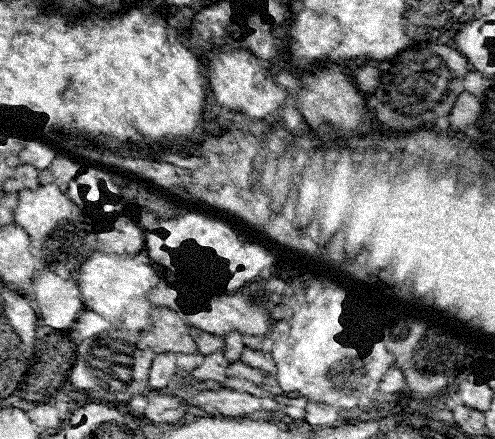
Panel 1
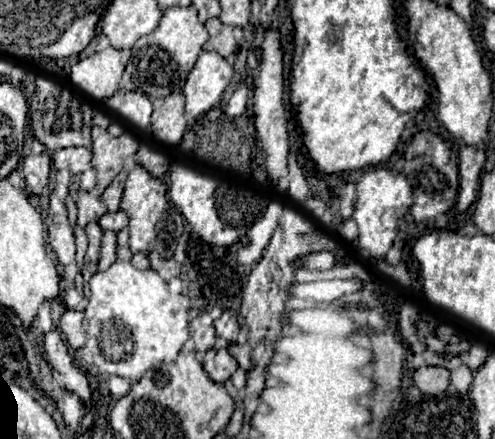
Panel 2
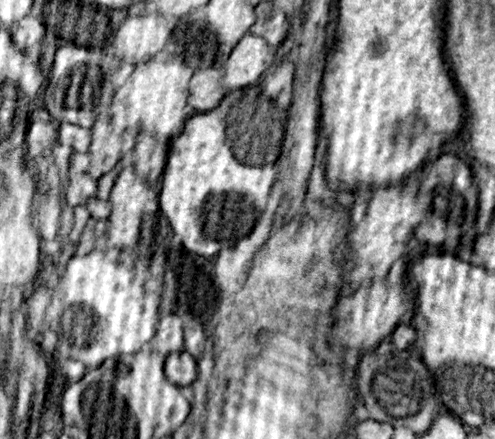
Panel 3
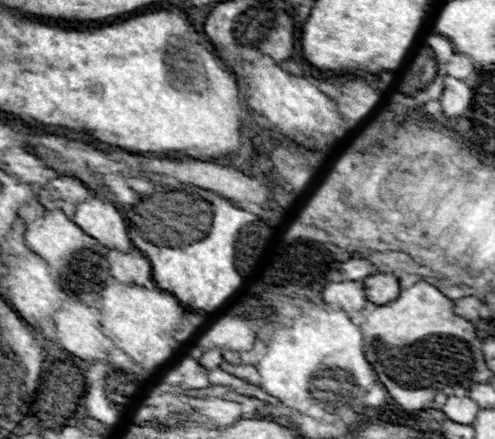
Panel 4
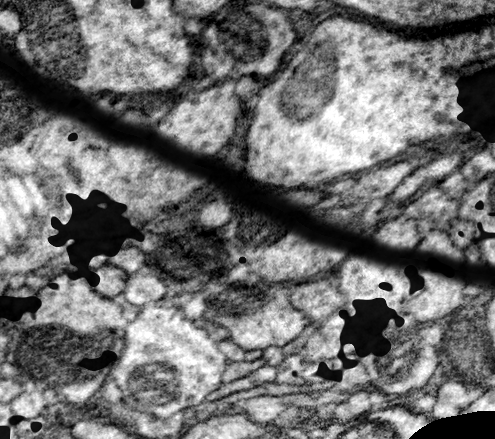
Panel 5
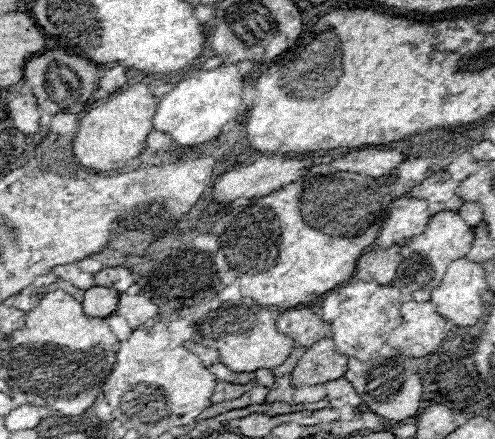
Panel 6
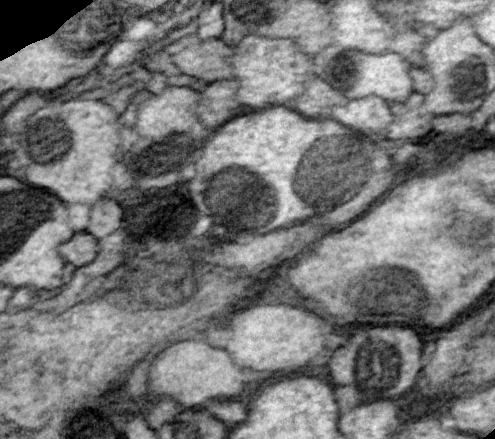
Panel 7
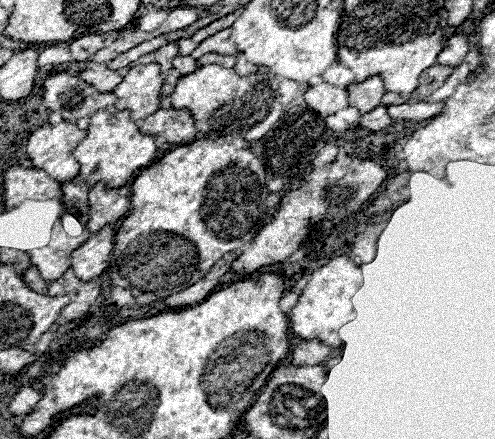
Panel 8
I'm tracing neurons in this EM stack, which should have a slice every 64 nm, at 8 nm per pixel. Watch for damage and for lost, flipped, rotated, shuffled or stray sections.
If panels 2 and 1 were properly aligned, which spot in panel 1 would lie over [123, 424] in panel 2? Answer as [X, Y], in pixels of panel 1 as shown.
[431, 385]

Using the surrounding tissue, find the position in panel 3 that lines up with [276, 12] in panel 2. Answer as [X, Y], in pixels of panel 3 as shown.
[325, 12]

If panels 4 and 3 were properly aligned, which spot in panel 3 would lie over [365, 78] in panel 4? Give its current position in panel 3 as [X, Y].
[405, 314]

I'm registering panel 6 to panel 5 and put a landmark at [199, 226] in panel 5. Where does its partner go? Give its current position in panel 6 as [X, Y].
[189, 249]

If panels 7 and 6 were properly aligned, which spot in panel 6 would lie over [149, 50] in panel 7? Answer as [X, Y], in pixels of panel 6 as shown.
[278, 413]

